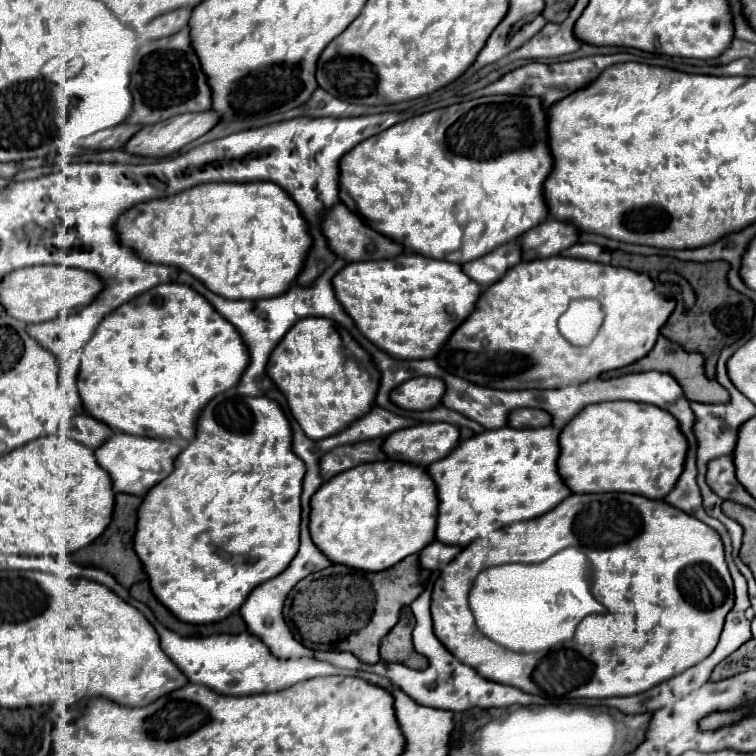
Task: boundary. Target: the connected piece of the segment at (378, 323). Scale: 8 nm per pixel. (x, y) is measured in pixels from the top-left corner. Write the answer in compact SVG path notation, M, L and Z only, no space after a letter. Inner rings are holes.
M403 253L399 257L393 259L381 259L381 261L361 261L361 263L347 263L335 277L333 277L333 287L335 287L335 295L339 299L339 303L343 305L343 309L351 315L351 319L355 321L355 325L359 327L359 331L377 347L381 347L383 351L387 351L389 355L393 355L395 359L431 359L433 355L437 355L437 351L441 351L441 347L445 347L445 339L449 339L449 335L453 335L453 331L469 317L469 313L473 313L473 307L477 305L477 299L481 297L481 285L475 283L473 279L469 279L463 271L461 265L457 263L449 263L449 261L437 261L437 259L429 259L417 253Z

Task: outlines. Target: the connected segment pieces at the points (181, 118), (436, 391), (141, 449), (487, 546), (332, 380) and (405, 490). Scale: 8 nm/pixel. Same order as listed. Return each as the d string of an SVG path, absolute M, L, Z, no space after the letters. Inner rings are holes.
M213 109L197 115L177 115L155 125L145 125L129 139L123 149L143 157L167 157L199 139L201 135L209 133L219 121L221 115L217 115L217 111Z
M413 377L401 387L393 389L391 401L407 411L425 411L441 405L441 395L445 395L445 383L437 377Z
M121 431L113 433L97 451L97 463L111 475L115 493L131 493L145 495L151 487L163 481L171 471L181 447L169 439L147 439L137 435L125 435Z
M575 493L537 519L493 531L485 539L477 539L463 547L461 555L457 555L457 559L453 559L441 571L433 585L431 617L437 639L441 639L441 643L457 659L461 659L461 663L473 667L489 681L513 685L525 693L541 695L551 701L605 699L643 693L709 657L719 641L725 617L733 609L733 601L733 581L725 563L723 543L711 527L665 501L655 501L641 495ZM569 545L577 545L589 557L595 577L593 597L605 605L607 613L585 617L571 641L547 653L515 653L493 643L489 637L477 631L467 605L467 595L479 571L505 563L541 563Z
M325 317L297 321L273 349L267 373L287 397L289 409L305 435L313 441L335 435L369 413L381 381L369 353L341 325Z
M363 463L325 481L311 499L311 539L333 561L361 571L383 571L435 539L437 487L421 465Z

